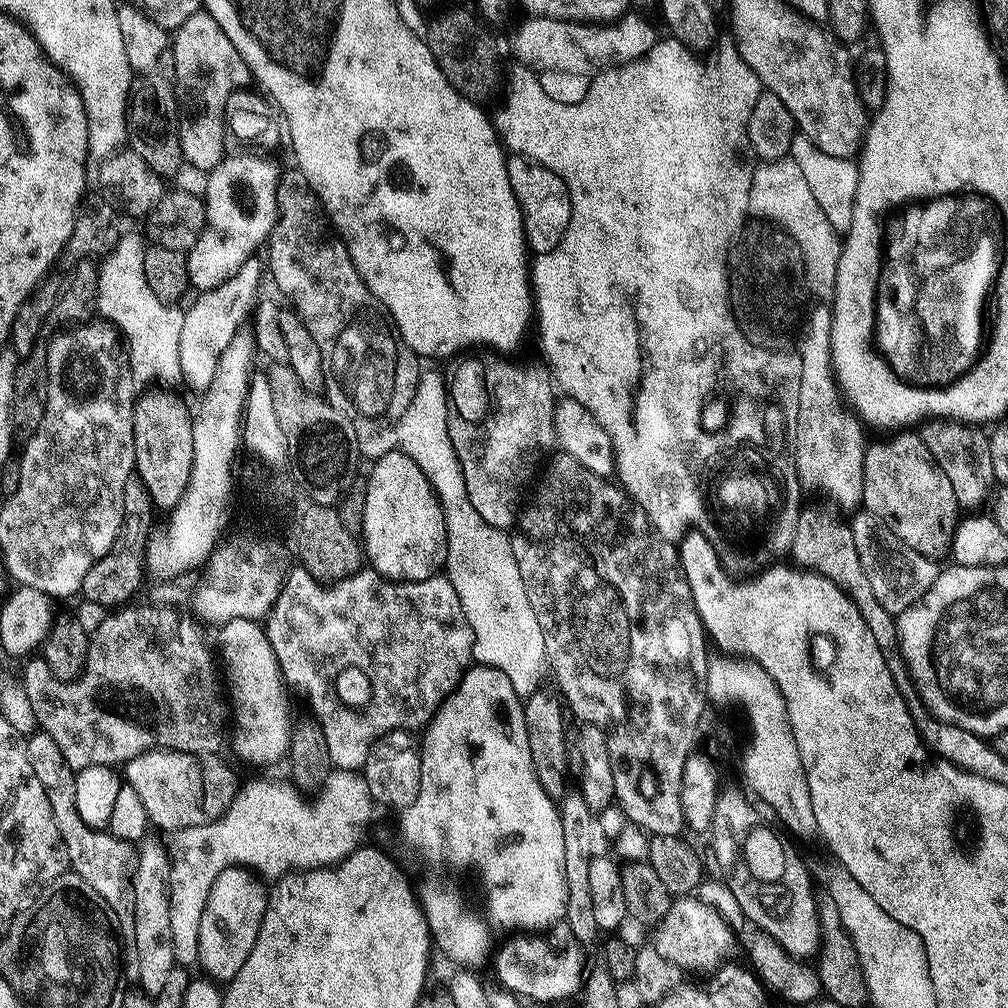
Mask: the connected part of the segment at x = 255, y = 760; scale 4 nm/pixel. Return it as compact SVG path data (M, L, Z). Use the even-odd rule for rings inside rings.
M234 618L233 620L225 620L223 621L222 627L224 628L220 632L220 652L218 648L218 656L224 659L224 672L228 675L228 692L227 695L230 697L230 716L236 719L236 733L231 733L230 736L230 744L232 740L232 748L237 752L238 755L241 756L242 759L246 760L250 764L272 764L275 760L283 761L288 754L288 744L292 741L292 730L294 727L294 719L292 720L292 716L288 713L288 696L290 697L289 689L286 687L284 682L284 675L280 672L280 667L278 666L278 662L276 661L276 655L274 654L274 650L270 646L270 642L268 641L267 631L263 627L260 628L259 623L255 619L247 620L246 618Z

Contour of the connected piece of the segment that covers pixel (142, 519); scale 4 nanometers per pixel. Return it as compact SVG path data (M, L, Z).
M135 475L126 478L126 490L122 490L122 506L124 507L124 521L120 527L118 538L114 538L114 546L82 578L80 592L92 604L97 604L104 610L116 610L127 605L128 600L140 588L140 583L146 579L145 556L150 545L148 535L152 532L152 512L154 505L148 491Z

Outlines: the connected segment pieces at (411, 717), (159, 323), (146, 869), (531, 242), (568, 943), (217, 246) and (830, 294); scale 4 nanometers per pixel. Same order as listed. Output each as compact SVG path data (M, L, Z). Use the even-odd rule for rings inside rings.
M364 566L353 576L345 577L342 588L354 596L384 594L376 606L384 610L388 628L372 628L372 660L362 664L368 670L360 678L368 691L368 704L359 708L342 698L327 706L306 704L306 708L326 738L333 765L340 770L360 770L370 754L370 745L382 734L396 728L420 730L431 722L441 702L473 663L473 638L466 614L462 614L462 602L458 602L447 575L437 574L425 580L387 580L371 566Z
M125 231L114 246L112 260L107 260L103 280L100 280L100 308L124 328L128 367L133 379L138 382L150 382L152 370L158 374L180 374L178 341L182 335L185 309L154 298L154 290L150 290L150 285L146 283L146 270L142 270L146 244L141 240L134 233Z
M152 844L139 849L137 873L133 878L134 930L130 940L136 943L136 968L140 971L139 991L149 998L162 994L166 978L176 964L174 938L170 930L170 898L168 897L168 869L170 852L167 847Z
M512 154L507 162L510 186L524 219L524 239L528 241L529 249L541 256L562 242L562 234L566 234L566 226L570 226L570 194L558 174L529 156Z
M561 922L544 934L516 934L505 946L504 952L496 956L495 979L509 991L525 1001L537 1000L548 1004L551 1000L564 1000L581 991L586 976L586 965L582 960L582 949L571 933L570 926ZM549 935L549 936L548 936ZM548 936L548 937L544 937Z
M225 155L215 170L207 173L202 189L206 226L186 254L188 283L197 293L209 292L234 274L242 262L253 257L256 247L267 241L276 221L278 171L268 162L246 156Z
M790 156L765 161L755 167L749 191L749 211L778 225L795 242L803 256L805 291L819 303L830 304L836 294L842 240L815 201L802 170Z

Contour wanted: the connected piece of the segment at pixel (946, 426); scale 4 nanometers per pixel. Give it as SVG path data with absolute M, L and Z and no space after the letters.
M928 418L921 424L924 425L918 428L918 434L922 438L926 450L930 450L936 464L949 479L957 505L970 506L978 503L983 497L985 499L994 486L994 466L990 462L990 446L988 445L989 433L980 429L983 427L972 422L965 422L962 419Z

